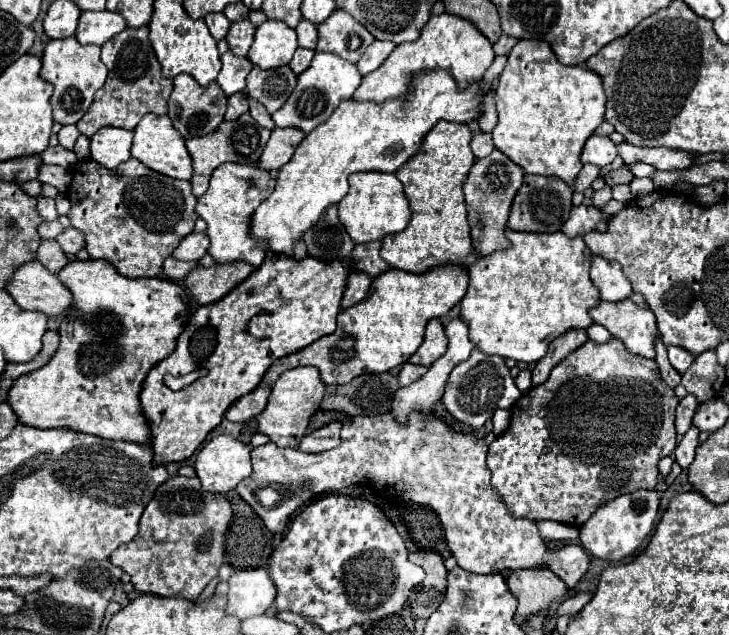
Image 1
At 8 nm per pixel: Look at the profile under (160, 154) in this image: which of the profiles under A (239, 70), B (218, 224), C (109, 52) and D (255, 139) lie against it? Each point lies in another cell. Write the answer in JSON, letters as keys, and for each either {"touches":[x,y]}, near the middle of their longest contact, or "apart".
{"A":"apart","B":"apart","C":{"touches":[148,113]},"D":{"touches":[191,158]}}

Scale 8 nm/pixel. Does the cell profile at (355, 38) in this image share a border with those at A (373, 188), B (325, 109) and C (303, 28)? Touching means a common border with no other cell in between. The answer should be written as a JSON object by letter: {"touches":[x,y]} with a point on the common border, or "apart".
{"A":"apart","B":{"touches":[338,55]},"C":{"touches":[317,37]}}

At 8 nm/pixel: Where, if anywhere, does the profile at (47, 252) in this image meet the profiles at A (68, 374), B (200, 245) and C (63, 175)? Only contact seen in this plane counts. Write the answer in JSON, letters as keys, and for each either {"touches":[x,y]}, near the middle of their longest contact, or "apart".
{"A":{"touches":[64,267]},"B":"apart","C":"apart"}

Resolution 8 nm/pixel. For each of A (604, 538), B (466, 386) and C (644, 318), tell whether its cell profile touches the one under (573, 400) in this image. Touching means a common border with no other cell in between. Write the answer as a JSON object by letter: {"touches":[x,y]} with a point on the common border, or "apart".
{"A":{"touches":[614,497]},"B":{"touches":[516,400]},"C":{"touches":[629,350]}}

